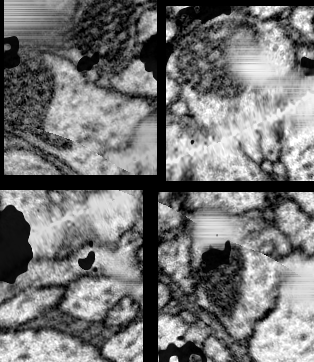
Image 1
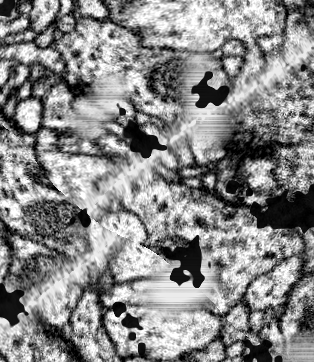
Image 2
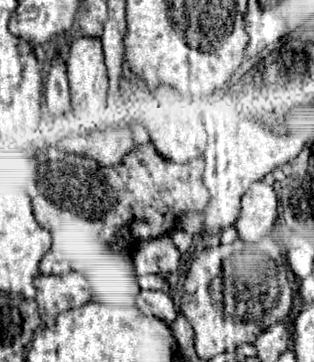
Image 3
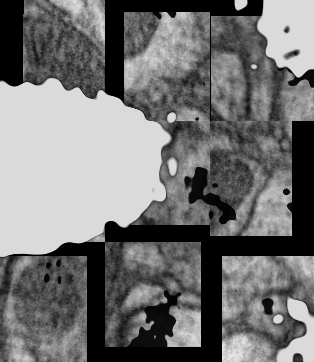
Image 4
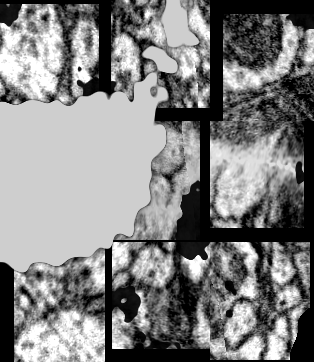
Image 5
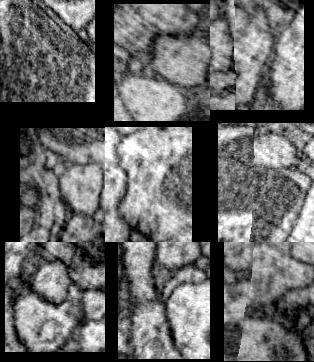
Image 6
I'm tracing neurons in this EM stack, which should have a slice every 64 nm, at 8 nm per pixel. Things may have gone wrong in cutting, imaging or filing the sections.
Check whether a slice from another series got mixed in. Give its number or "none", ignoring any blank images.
2

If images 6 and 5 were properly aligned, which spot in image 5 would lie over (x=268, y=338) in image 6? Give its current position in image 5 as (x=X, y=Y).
(x=55, y=328)

